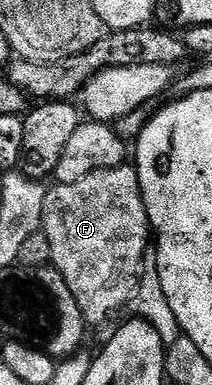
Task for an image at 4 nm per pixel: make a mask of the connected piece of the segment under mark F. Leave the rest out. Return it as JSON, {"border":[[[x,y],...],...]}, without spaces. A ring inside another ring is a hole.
{"border":[[[130,163],[109,170],[97,170],[77,178],[77,182],[52,183],[46,189],[42,231],[49,238],[53,268],[61,272],[88,325],[103,324],[118,308],[126,309],[139,287],[143,260],[149,251],[151,223],[147,221],[145,202],[139,185],[139,172]]]}

